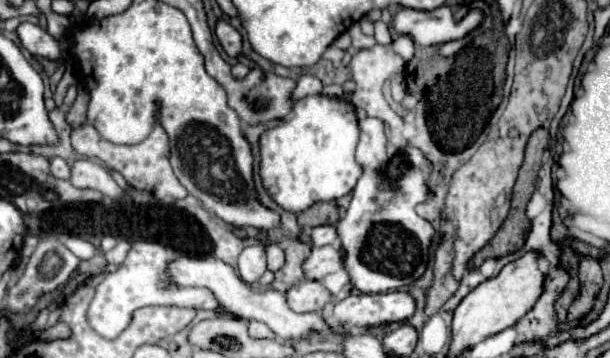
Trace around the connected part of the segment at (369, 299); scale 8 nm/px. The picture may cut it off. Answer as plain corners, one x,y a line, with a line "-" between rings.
380,292
380,294
356,294
334,306
334,314
326,318
332,330
350,332
352,328
372,328
378,324
402,322
414,314
414,298
408,292

